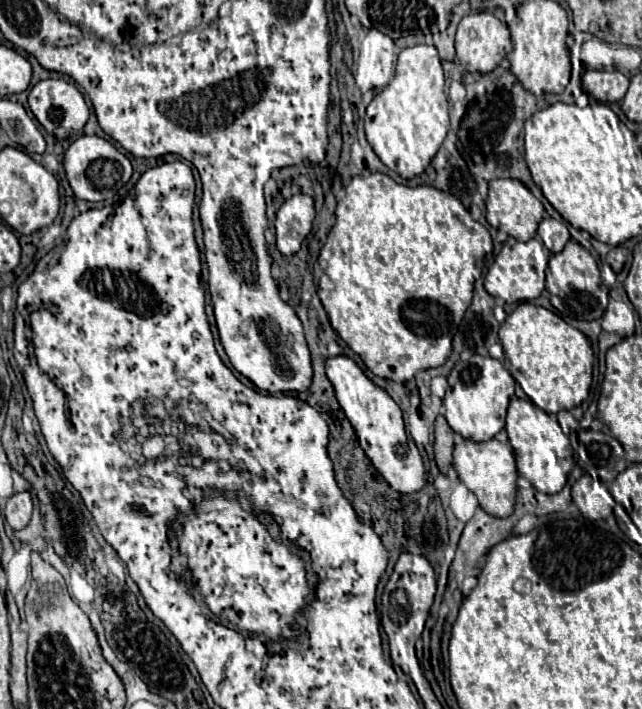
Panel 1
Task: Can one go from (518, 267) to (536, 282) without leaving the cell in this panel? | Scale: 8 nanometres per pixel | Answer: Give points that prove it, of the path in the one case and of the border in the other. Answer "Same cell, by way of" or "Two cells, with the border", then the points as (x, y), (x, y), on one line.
Same cell, by way of (526, 274)

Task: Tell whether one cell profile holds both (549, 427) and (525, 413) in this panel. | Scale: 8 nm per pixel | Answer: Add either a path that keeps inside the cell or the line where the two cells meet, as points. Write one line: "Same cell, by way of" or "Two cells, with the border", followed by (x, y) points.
Same cell, by way of (535, 423), (533, 416)

